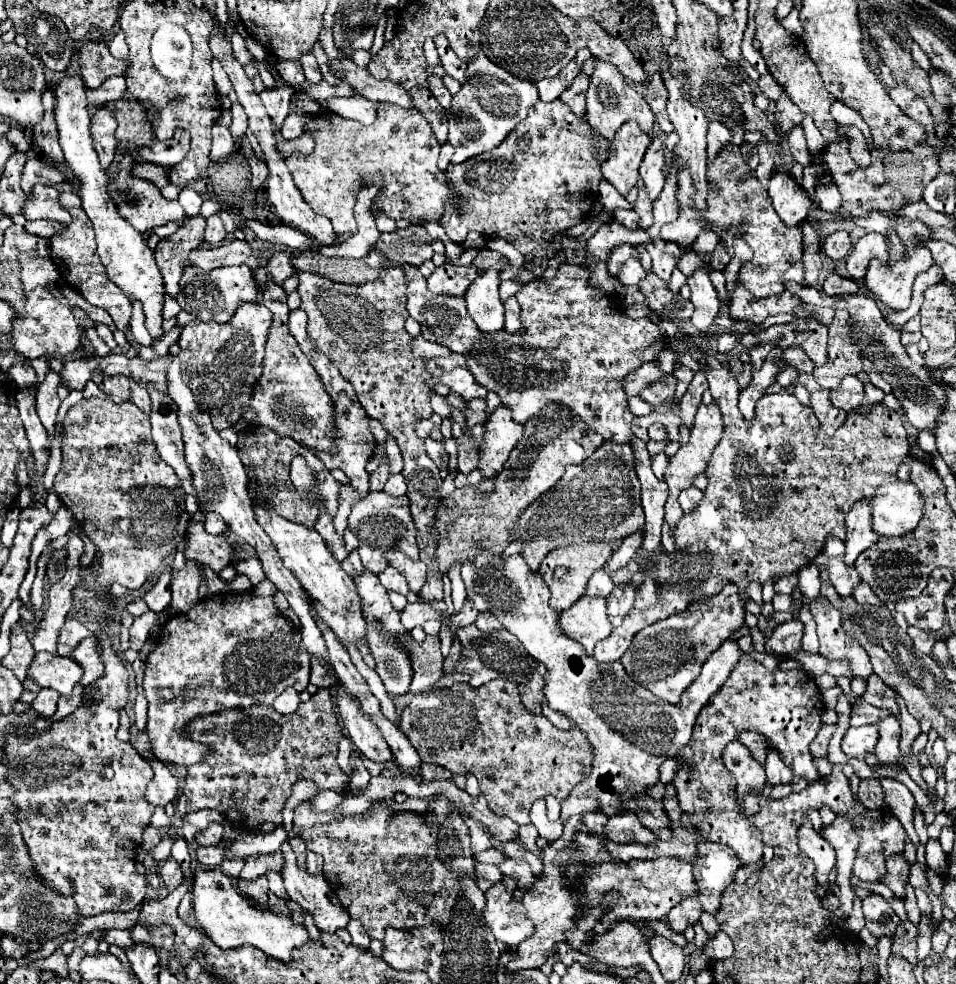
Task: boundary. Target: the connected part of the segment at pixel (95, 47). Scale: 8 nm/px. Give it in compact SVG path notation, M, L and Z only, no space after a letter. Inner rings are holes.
M88 40L78 50L80 74L86 88L98 88L110 76L124 76L130 60L118 60L108 52L106 40Z

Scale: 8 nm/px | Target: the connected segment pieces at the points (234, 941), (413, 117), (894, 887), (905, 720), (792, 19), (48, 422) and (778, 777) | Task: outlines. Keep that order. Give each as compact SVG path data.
M194 864L192 874L194 874L192 902L198 926L204 928L206 934L212 938L212 942L218 944L220 948L238 948L242 944L250 944L268 954L270 958L288 966L292 962L292 950L310 940L306 926L292 922L290 916L274 914L262 908L252 908L250 902L238 894L232 880L220 868L206 870Z
M378 102L376 110L376 122L370 126L364 126L358 120L342 118L338 114L308 114L306 118L306 130L304 134L310 134L314 138L314 152L300 154L294 152L286 158L286 166L302 192L304 200L310 204L310 208L322 216L326 216L336 234L354 234L356 232L356 218L354 218L354 206L356 196L366 186L376 186L378 196L374 198L374 214L382 212L394 220L408 220L410 224L418 224L420 218L436 222L438 216L442 216L442 208L446 200L452 198L452 192L446 188L444 172L438 170L436 160L440 154L440 144L426 122L426 118L416 108L400 108L390 102Z
M892 854L886 858L886 874L882 876L882 884L886 884L898 898L906 896L910 868L912 864L908 864L904 854Z
M896 694L896 704L900 708L900 716L898 716L898 722L900 722L900 728L902 728L902 740L900 740L900 748L902 748L902 756L898 760L898 764L902 764L904 756L908 754L910 750L910 744L914 742L914 738L920 734L920 724L916 718L912 718L912 714L908 712L904 700Z
M792 10L786 18L780 20L780 24L782 24L788 32L792 32L792 34L796 34L796 36L802 34L802 24L800 24L800 20L798 20L798 10Z
M46 372L44 382L38 384L36 390L36 412L44 424L44 428L48 430L48 434L54 434L54 424L56 424L56 412L60 406L60 398L56 394L56 386L60 382L60 376L56 372Z
M774 746L768 748L768 756L766 756L766 766L764 766L764 770L766 770L768 782L770 782L772 786L776 786L776 784L790 784L790 780L792 780L792 776L794 776L794 774L790 772L790 768L784 766L784 762L780 760L778 750L776 750Z

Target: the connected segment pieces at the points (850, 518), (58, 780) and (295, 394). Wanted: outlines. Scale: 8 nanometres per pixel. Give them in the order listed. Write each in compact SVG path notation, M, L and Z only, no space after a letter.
M862 498L846 514L846 564L854 564L860 552L870 548L878 540L872 528L872 498Z
M100 632L100 634L98 634L98 642L100 642L100 652L102 652L102 658L104 658L104 664L106 664L106 672L104 672L104 676L102 676L100 680L96 680L96 682L92 684L92 688L98 690L98 698L96 698L92 704L84 702L74 714L70 714L68 718L60 720L58 724L52 724L46 732L36 734L34 738L28 738L28 740L22 738L22 736L18 736L18 724L8 726L6 732L4 732L4 736L6 736L6 756L4 756L4 760L14 760L14 756L22 756L22 760L18 760L18 764L14 764L14 780L8 780L10 784L14 784L14 786L18 788L18 794L16 794L14 800L12 800L14 806L18 808L20 814L28 814L30 808L38 808L38 810L42 808L42 816L40 816L40 818L20 818L20 824L22 824L22 838L24 838L28 850L30 850L32 860L36 862L38 874L40 874L40 876L46 880L46 884L52 886L56 892L60 892L60 894L64 894L64 896L72 896L72 898L76 900L76 904L78 904L78 914L80 914L80 916L96 916L96 914L114 912L114 910L118 910L118 912L130 912L130 910L134 910L134 908L144 900L144 896L146 896L146 880L144 880L142 874L136 872L134 862L136 862L136 850L138 850L138 846L142 844L142 832L144 832L144 828L148 826L150 816L152 816L152 812L154 812L154 806L148 804L148 802L146 802L146 796L144 796L144 794L146 794L146 784L148 784L150 778L152 778L152 768L150 768L150 764L148 764L132 746L126 746L126 744L118 742L118 738L116 738L116 730L118 730L118 710L124 708L126 702L128 702L128 670L124 668L122 660L114 654L114 650L112 650L112 646L110 646L108 632Z
M268 284L264 292L264 304L274 314L268 340L266 340L266 356L262 362L262 376L252 386L250 404L244 408L240 420L246 424L260 424L268 426L280 436L290 436L292 440L300 442L304 448L322 451L326 445L333 445L334 404L332 398L326 394L322 380L318 378L316 370L310 366L310 360L298 348L298 342L288 330L288 306L286 306L286 292L278 284Z

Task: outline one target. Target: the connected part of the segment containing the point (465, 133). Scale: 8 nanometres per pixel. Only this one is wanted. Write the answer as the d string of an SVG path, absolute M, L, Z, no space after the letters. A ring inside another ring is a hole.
M482 51L476 54L472 62L468 62L466 82L452 98L452 106L448 110L448 142L456 150L450 164L466 162L470 156L496 148L508 136L510 128L526 118L528 108L539 100L539 93L533 82L516 74L518 72L506 72L506 68L500 68L496 60L484 56Z

